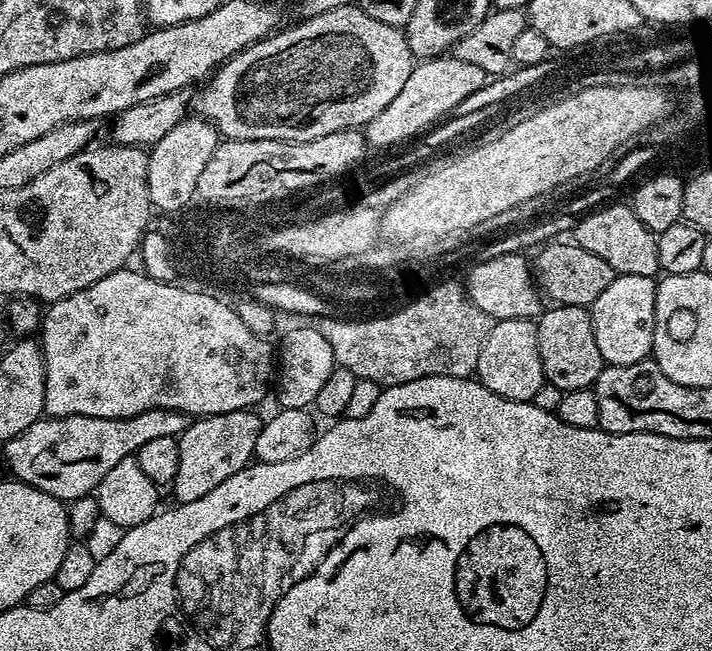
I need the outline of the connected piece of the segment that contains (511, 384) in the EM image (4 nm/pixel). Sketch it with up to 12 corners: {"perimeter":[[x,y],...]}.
{"perimeter":[[536,320],[495,321],[474,376],[531,402],[546,382]]}

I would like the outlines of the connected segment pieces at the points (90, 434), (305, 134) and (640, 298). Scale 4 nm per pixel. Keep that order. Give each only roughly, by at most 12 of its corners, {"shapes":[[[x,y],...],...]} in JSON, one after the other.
{"shapes":[[[187,412],[45,415],[2,451],[15,479],[59,500],[93,495]],[[359,6],[269,34],[203,85],[229,140],[363,129],[408,37]],[[617,274],[590,306],[605,365],[651,357],[656,285]]]}

